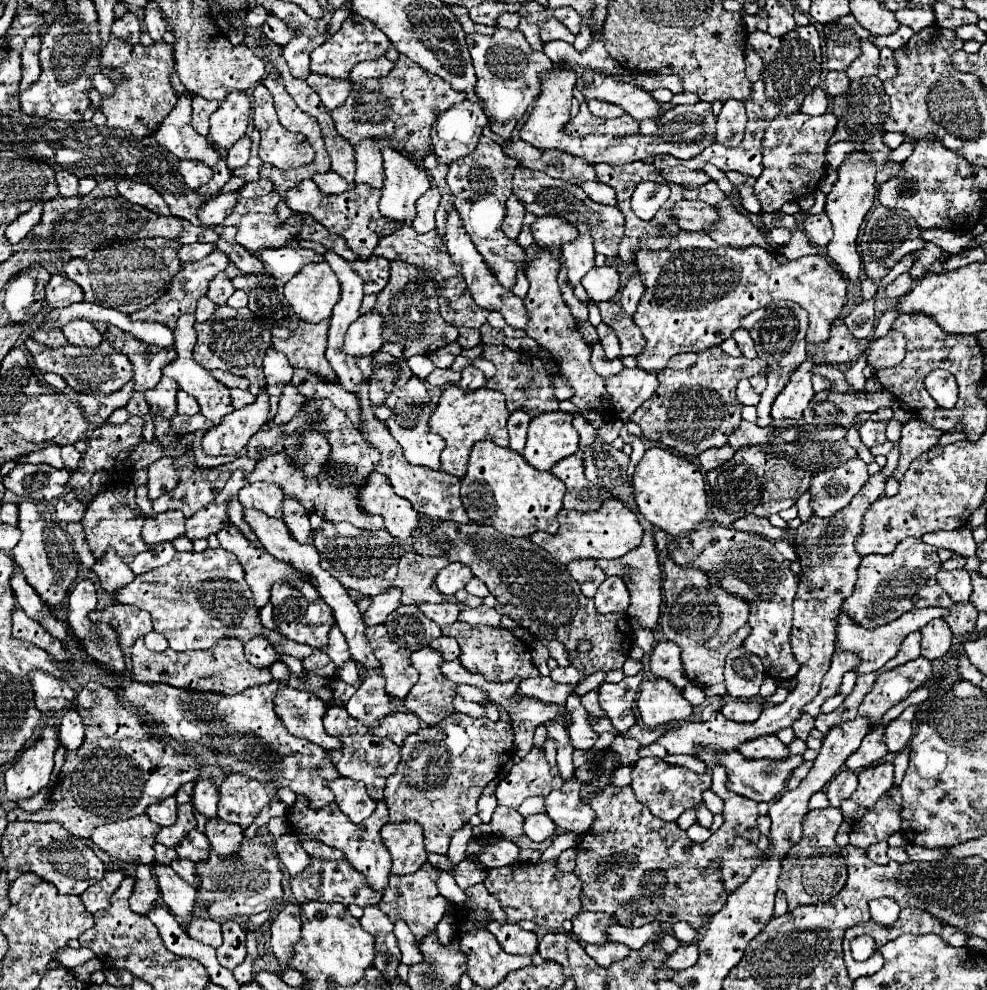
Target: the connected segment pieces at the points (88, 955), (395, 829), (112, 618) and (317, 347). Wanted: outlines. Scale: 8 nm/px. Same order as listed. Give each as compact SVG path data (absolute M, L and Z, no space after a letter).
M66 947L66 949L62 949L60 953L56 953L54 955L58 961L60 961L60 965L62 967L66 967L66 969L72 969L72 967L78 967L78 965L84 965L86 961L90 961L92 957L96 957L94 955L94 951L92 949L70 949L70 947Z
M388 823L380 829L384 847L392 855L392 875L416 873L426 863L422 827L416 823Z
M110 605L106 609L96 609L88 615L92 623L104 623L116 631L118 645L128 657L136 639L153 630L148 611L140 611L132 605Z
M328 321L322 323L300 323L296 331L290 333L290 337L280 339L272 337L272 345L278 353L284 353L292 367L296 369L308 369L314 375L322 377L326 383L338 385L336 373L332 373L332 367L324 359L326 351L326 337L328 337Z

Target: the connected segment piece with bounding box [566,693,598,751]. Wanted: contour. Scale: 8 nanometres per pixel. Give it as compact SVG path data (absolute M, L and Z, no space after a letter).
M574 693L567 698L566 707L570 709L570 719L572 719L572 723L568 727L568 735L572 739L572 745L576 749L588 751L598 739L598 735L592 729L588 729L588 713Z

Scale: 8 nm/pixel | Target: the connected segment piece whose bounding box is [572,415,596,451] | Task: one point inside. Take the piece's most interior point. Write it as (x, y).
(587, 433)

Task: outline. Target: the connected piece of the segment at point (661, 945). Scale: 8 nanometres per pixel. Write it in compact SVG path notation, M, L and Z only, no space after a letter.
M665 934L662 940L660 940L656 945L655 948L659 950L664 950L667 953L674 952L679 946L681 942L676 939L673 935Z

